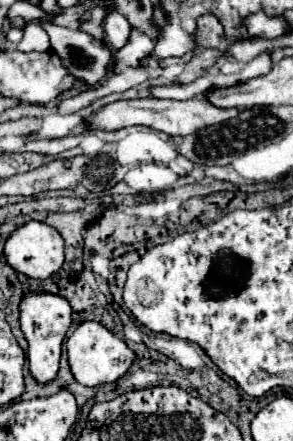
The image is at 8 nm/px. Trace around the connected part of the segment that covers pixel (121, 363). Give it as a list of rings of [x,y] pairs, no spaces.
[[[82,322],[76,328],[76,332],[68,338],[66,352],[68,352],[70,372],[74,380],[82,386],[100,386],[116,382],[128,372],[128,368],[136,360],[136,354],[126,346],[126,342],[98,322]]]

